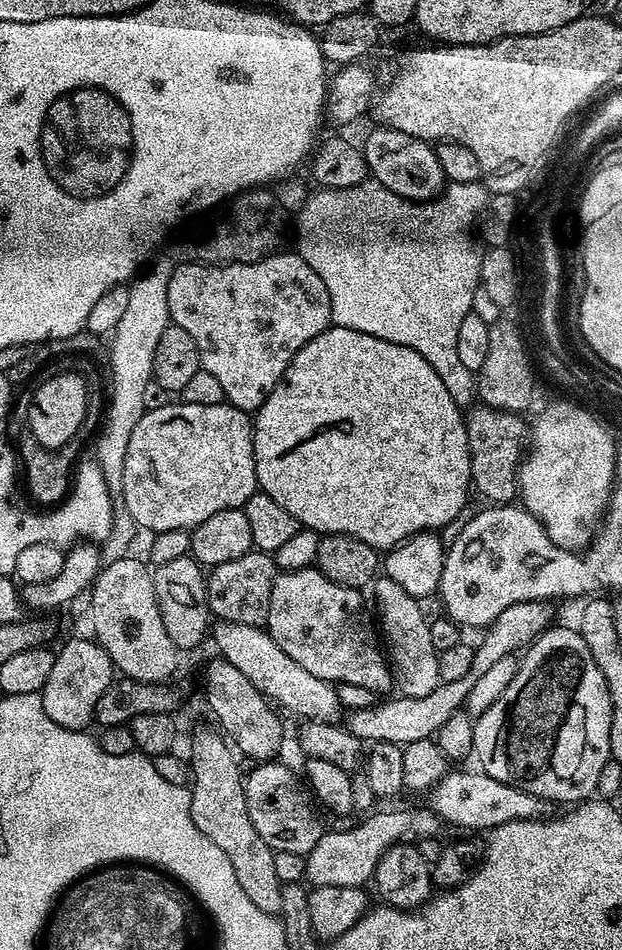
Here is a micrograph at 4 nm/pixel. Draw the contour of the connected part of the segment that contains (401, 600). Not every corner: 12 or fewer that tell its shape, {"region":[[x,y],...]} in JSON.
{"region":[[386,575],[375,581],[390,667],[401,696],[441,682],[415,632],[421,605]]}

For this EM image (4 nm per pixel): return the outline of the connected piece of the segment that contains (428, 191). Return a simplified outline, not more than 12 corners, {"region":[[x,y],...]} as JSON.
{"region":[[387,126],[363,149],[377,182],[427,202],[446,181],[435,147]]}

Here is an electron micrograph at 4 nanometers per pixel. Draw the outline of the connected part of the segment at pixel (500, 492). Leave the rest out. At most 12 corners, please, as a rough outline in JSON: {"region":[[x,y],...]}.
{"region":[[466,412],[472,488],[500,506],[518,496],[526,452],[519,415]]}

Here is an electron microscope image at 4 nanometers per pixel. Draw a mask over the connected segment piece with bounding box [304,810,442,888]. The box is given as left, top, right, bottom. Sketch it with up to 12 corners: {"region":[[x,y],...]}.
{"region":[[380,812],[325,831],[309,885],[367,885],[392,844],[439,833],[435,812]]}

